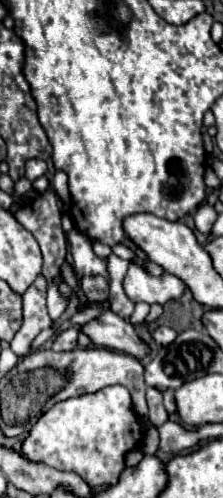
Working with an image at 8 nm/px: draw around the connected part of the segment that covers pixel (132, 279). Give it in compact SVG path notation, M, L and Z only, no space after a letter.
M130 262L130 268L124 276L124 292L134 304L136 302L164 304L176 298L176 278L170 274L154 278L146 274L140 266Z

